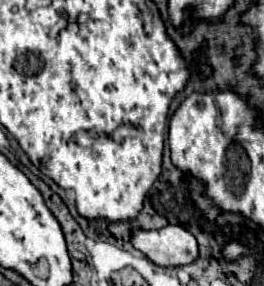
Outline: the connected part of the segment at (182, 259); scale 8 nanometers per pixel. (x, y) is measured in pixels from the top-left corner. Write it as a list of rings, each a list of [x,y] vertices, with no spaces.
[[[165,226],[153,232],[135,232],[133,246],[151,262],[167,266],[185,266],[199,260],[199,244],[183,226]]]

